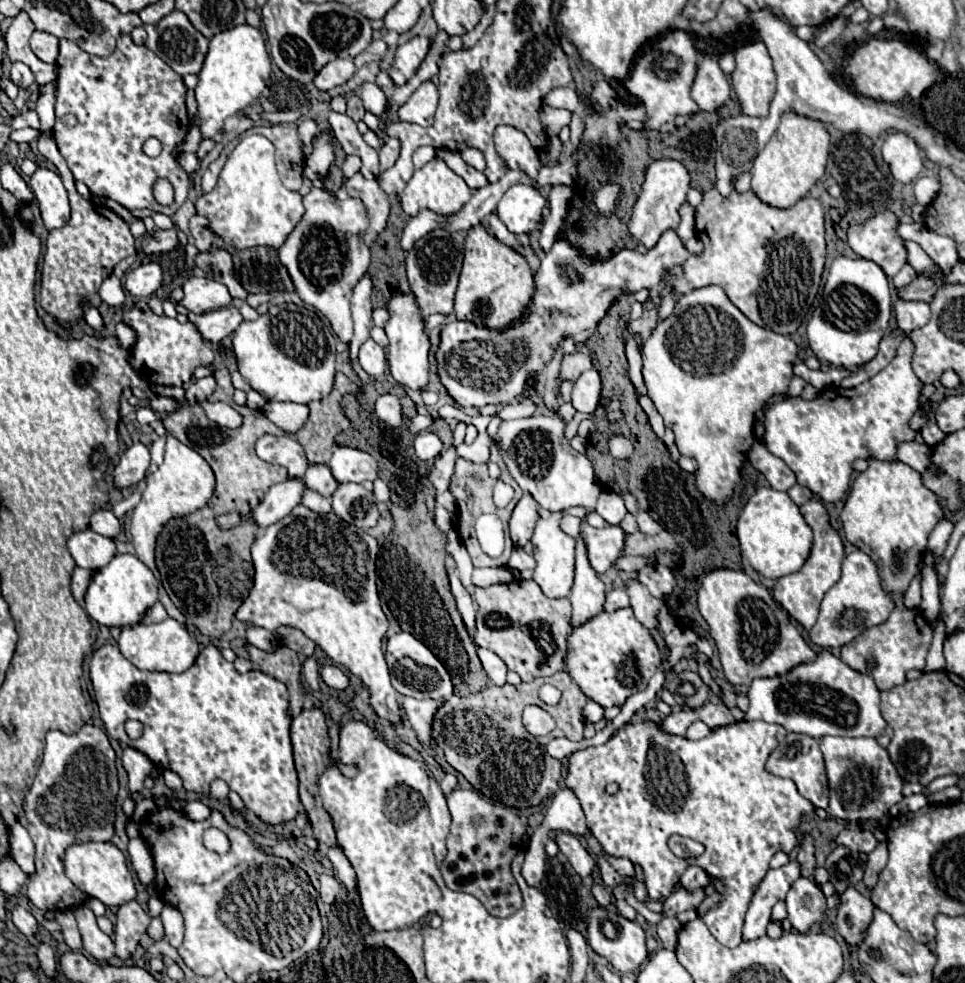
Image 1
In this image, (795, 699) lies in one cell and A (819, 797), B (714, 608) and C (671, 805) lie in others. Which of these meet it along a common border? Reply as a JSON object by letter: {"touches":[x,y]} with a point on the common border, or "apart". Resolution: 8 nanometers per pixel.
{"A":{"touches":[805,734]},"B":{"touches":[796,665]},"C":{"touches":[768,722]}}

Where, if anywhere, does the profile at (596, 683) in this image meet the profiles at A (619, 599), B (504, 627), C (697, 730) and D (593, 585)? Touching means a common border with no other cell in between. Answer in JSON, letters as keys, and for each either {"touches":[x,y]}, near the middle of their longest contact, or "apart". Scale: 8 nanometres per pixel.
{"A":{"touches":[615,609]},"B":{"touches":[566,639]},"C":"apart","D":{"touches":[588,619]}}

